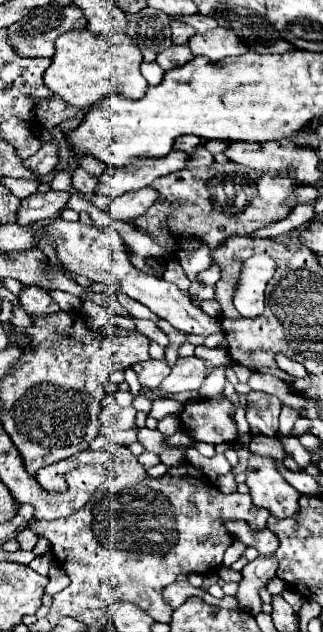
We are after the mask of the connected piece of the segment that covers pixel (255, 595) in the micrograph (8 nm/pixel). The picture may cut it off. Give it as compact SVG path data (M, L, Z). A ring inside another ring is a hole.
M259 557L255 561L251 561L243 571L243 579L239 583L239 593L237 593L237 601L239 607L251 615L257 615L261 611L261 597L259 591L263 587L267 587L267 581L271 577L275 577L277 571L277 559L275 557Z

